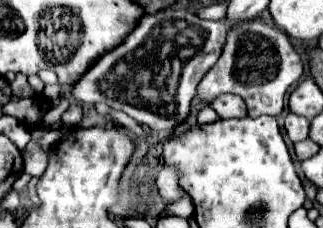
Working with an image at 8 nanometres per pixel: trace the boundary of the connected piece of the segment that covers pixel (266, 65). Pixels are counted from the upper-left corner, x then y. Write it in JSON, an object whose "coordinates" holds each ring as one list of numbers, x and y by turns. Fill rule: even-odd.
{"coordinates":[[249,20,227,30,223,52,215,66,211,66,199,82,197,98,205,104,211,104,219,94,237,94,247,102,248,117,257,118,261,114,277,116,283,110,287,88,297,82,301,74,303,62,295,52,287,32,259,20]]}

